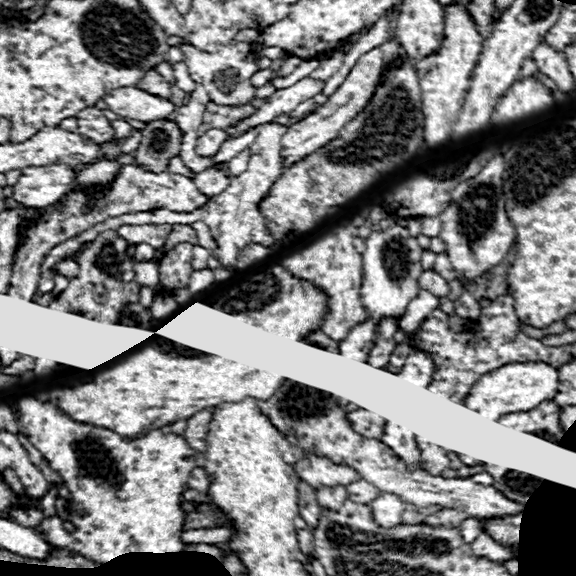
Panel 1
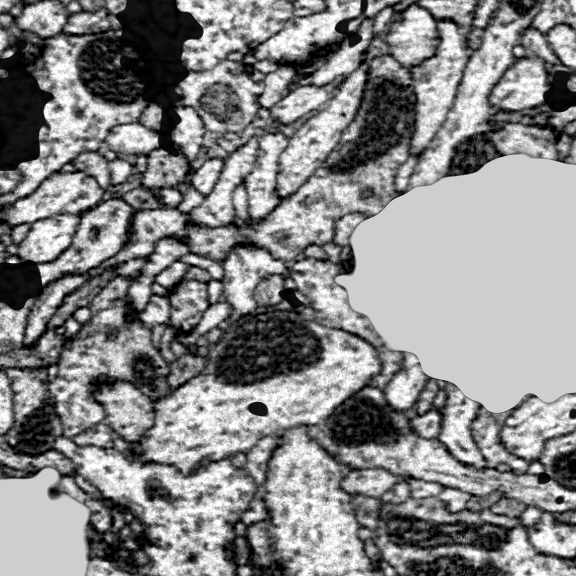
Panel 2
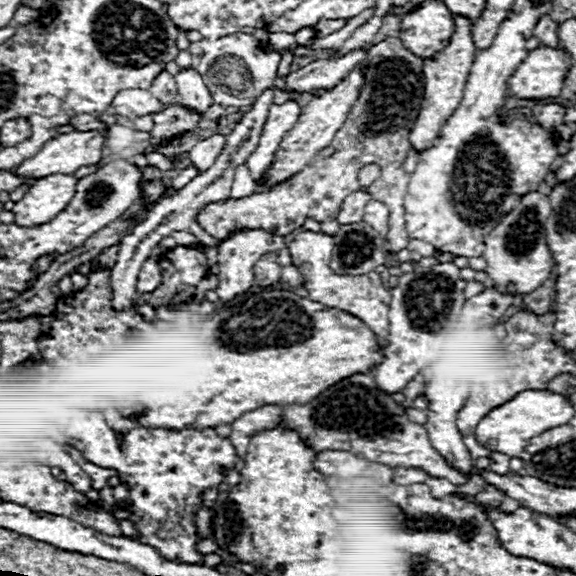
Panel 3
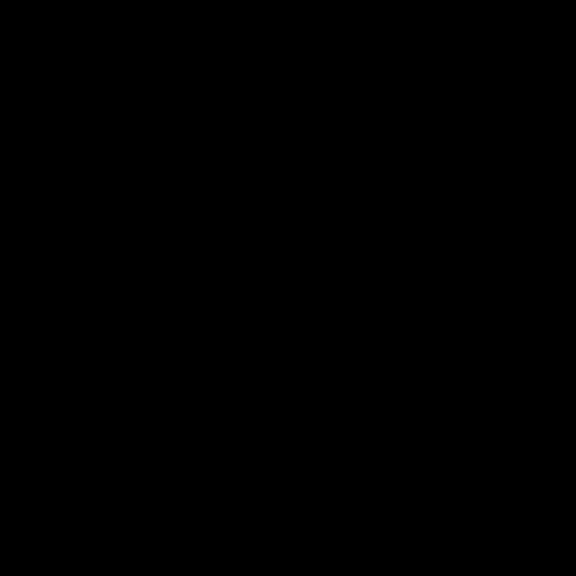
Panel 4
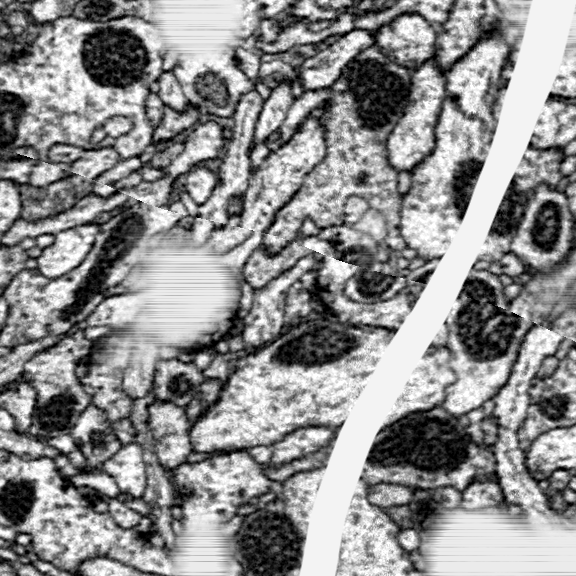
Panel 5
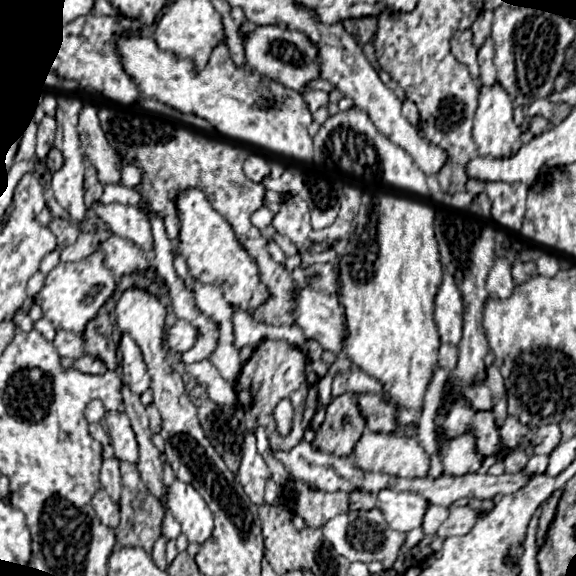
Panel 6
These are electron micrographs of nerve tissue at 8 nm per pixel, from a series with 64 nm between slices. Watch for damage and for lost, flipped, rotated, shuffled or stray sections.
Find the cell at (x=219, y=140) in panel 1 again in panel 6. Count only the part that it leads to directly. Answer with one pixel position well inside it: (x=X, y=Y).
(x=180, y=336)

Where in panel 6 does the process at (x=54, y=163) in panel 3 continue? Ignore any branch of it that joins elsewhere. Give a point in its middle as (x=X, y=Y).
(x=124, y=438)

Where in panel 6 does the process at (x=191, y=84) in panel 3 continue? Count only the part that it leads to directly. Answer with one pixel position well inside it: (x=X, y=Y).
(x=69, y=344)

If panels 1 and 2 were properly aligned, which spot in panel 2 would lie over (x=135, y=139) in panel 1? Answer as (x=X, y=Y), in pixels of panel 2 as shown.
(x=138, y=177)

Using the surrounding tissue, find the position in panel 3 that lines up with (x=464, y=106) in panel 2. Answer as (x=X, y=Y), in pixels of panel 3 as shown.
(x=473, y=97)

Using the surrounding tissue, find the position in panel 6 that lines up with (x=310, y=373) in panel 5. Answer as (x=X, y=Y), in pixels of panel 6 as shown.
(x=385, y=284)

